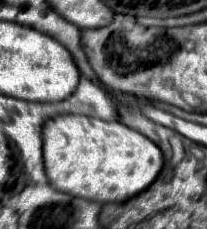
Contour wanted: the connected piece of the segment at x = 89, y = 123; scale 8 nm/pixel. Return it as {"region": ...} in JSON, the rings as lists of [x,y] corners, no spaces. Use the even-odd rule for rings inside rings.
{"region":[[[58,115],[42,125],[44,169],[54,189],[98,201],[126,201],[144,191],[162,169],[162,151],[146,135],[116,123],[86,115]]]}

